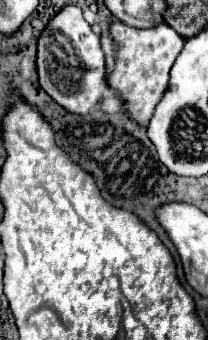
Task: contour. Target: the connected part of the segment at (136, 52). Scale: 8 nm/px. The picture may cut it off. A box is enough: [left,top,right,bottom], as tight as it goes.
[108,21,184,127]

